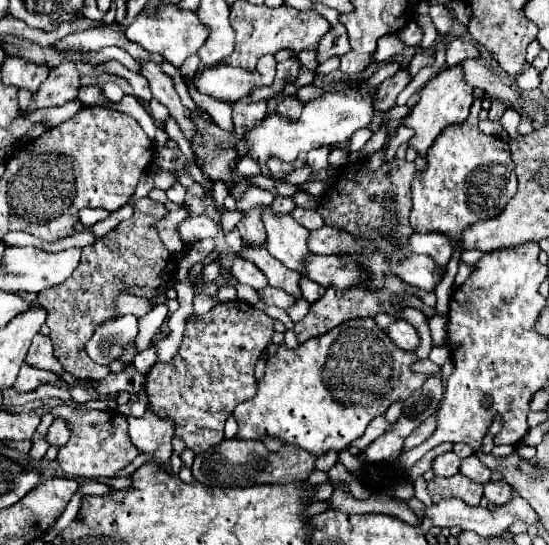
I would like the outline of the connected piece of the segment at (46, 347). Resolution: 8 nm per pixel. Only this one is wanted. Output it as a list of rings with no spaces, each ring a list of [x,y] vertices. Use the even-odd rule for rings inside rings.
[[[37,335],[33,337],[33,343],[29,347],[29,353],[27,353],[27,363],[37,367],[37,369],[49,369],[57,375],[63,373],[63,367],[61,363],[57,363],[55,355],[53,355],[53,347],[51,347],[51,339],[45,337],[45,335]]]

